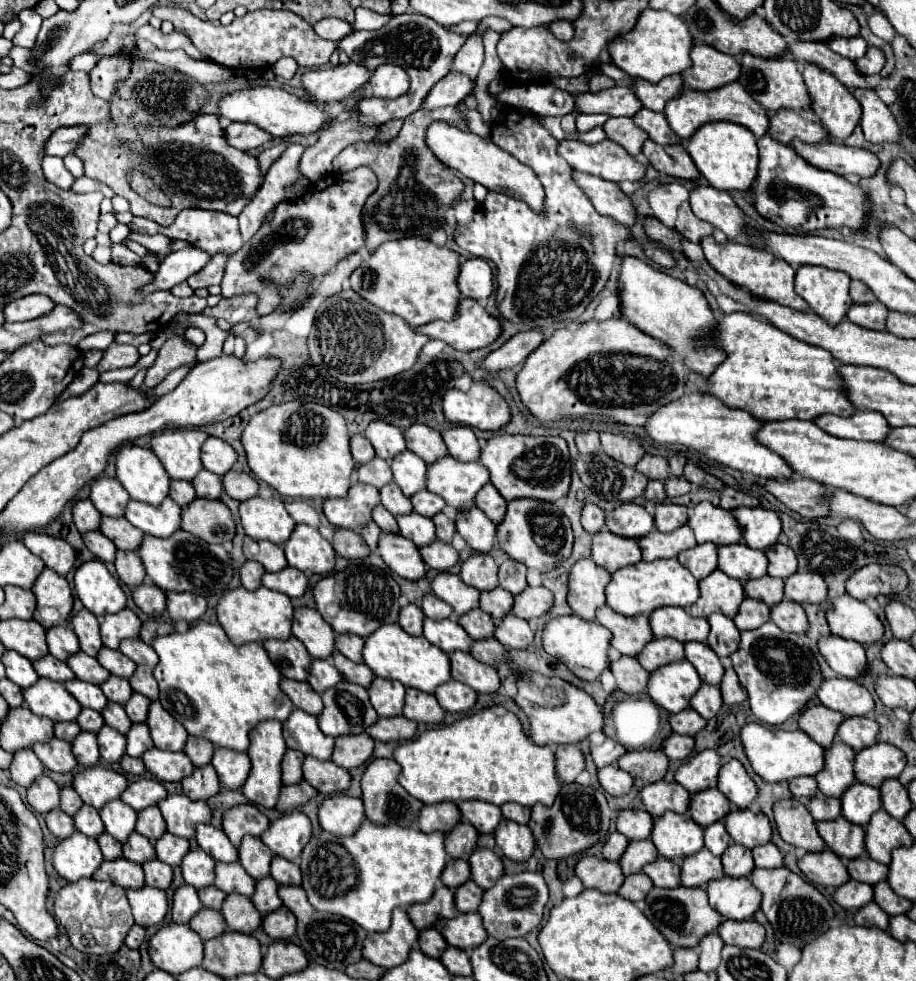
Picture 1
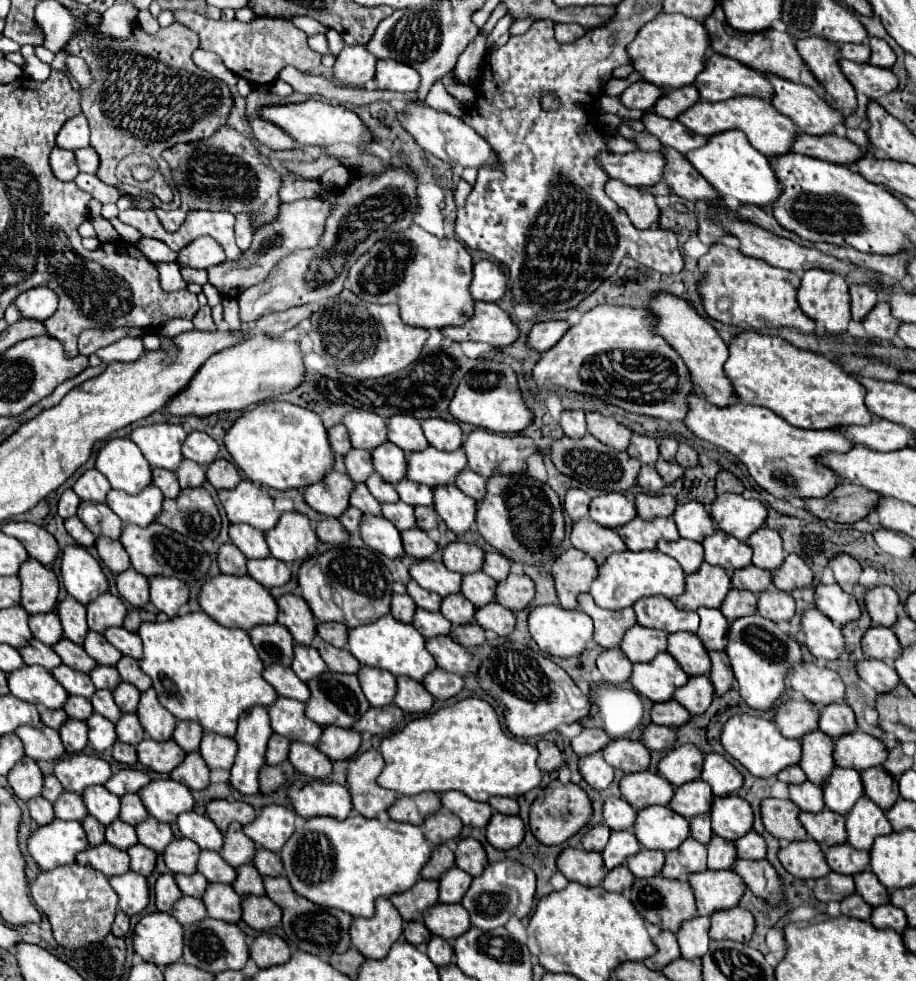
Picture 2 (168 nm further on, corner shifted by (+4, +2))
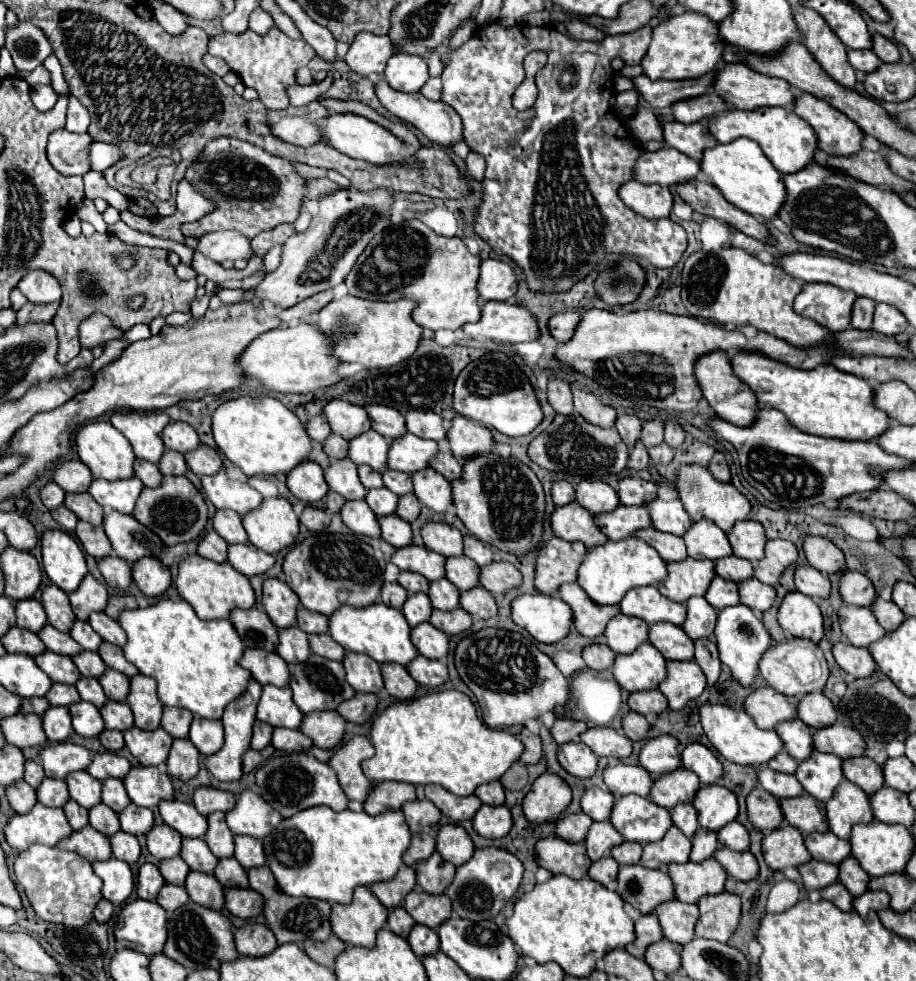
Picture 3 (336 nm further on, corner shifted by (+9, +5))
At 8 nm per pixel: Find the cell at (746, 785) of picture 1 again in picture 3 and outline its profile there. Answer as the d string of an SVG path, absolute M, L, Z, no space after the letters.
M690 743L682 749L682 765L688 771L694 771L702 785L714 785L724 777L724 767L716 755L702 743Z

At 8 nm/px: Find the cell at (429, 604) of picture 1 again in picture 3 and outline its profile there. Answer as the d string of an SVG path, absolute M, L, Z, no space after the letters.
M402 571L398 577L398 583L408 591L408 593L428 593L428 581L412 571Z

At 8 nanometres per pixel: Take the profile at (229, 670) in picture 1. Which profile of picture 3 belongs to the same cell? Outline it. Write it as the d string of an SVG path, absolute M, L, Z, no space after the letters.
M160 599L146 609L124 611L120 625L128 635L124 655L142 675L156 679L158 699L166 707L188 709L204 719L222 719L226 705L238 699L252 679L252 673L238 665L246 647L230 621L202 621L184 599Z

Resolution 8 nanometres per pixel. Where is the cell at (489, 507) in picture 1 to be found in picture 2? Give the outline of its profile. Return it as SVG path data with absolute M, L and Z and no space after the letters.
M465 468L463 472L459 472L459 476L455 476L455 484L461 492L465 492L467 496L471 496L473 500L481 500L485 496L485 478L471 472L469 468Z

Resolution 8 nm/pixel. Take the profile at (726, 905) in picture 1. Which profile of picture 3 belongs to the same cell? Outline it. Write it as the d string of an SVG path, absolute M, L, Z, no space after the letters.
M706 859L702 863L672 863L668 865L668 875L674 881L674 893L678 901L698 903L704 895L718 895L726 885L726 871L716 859Z

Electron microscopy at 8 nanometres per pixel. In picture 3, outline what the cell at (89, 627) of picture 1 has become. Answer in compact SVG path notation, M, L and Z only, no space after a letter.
M50 585L42 591L42 605L48 615L48 623L54 625L62 633L70 633L76 617L72 613L72 605L68 599L68 593L64 593L60 587Z

